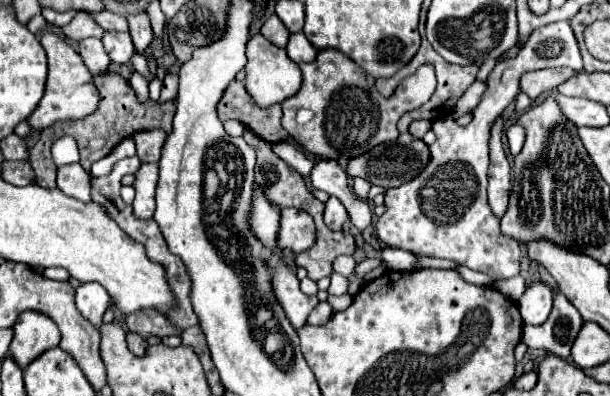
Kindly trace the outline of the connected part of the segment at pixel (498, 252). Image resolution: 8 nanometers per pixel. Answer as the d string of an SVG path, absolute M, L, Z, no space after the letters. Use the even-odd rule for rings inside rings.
M553 22L533 30L515 58L495 64L485 80L487 88L477 108L473 110L471 124L459 126L449 116L433 122L437 140L429 148L429 166L411 182L385 190L387 210L377 220L377 236L383 244L421 256L449 258L459 262L461 266L487 274L493 280L503 280L519 274L519 242L501 234L499 218L487 204L489 128L519 94L521 76L525 72L551 66L569 66L573 70L583 68L577 40L567 22Z

